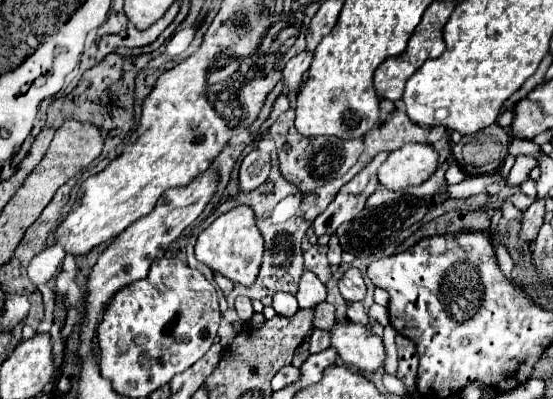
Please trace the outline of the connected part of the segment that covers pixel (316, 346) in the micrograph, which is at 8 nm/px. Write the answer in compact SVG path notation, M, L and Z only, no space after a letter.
M315 328L313 334L309 336L309 350L311 352L321 352L321 350L325 350L329 346L331 346L331 332Z

